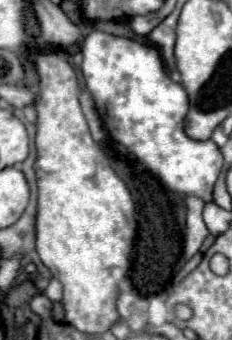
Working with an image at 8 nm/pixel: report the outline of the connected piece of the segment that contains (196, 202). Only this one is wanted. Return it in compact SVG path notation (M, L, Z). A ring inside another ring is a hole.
M188 196L186 198L186 206L188 206L188 218L186 218L186 242L184 242L184 254L186 258L192 258L204 238L210 234L204 220L202 220L202 210L204 210L204 200L196 198L196 196Z

